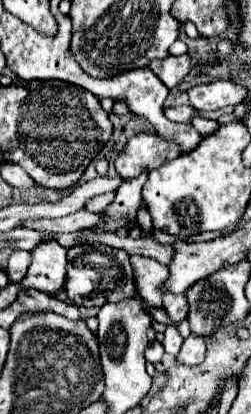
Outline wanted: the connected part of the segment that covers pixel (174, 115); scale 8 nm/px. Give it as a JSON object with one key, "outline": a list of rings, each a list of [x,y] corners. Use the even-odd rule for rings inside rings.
{"outline":[[[186,105],[186,107],[168,107],[168,109],[164,109],[164,115],[166,115],[170,121],[188,123],[190,117],[196,115],[196,109],[194,109],[192,105]]]}

